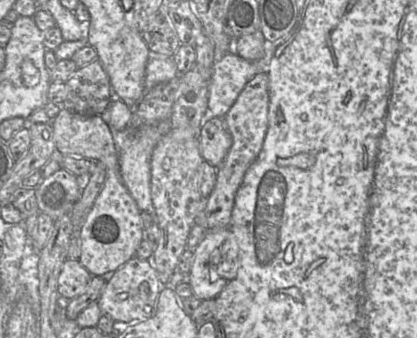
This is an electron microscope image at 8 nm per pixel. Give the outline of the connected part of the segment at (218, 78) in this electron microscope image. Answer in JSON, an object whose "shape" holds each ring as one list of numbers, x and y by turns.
{"shape":[[268,44,265,56,256,61,227,53,213,65,208,81,208,117,224,118,246,83,256,74,267,73,273,55,273,44]]}

